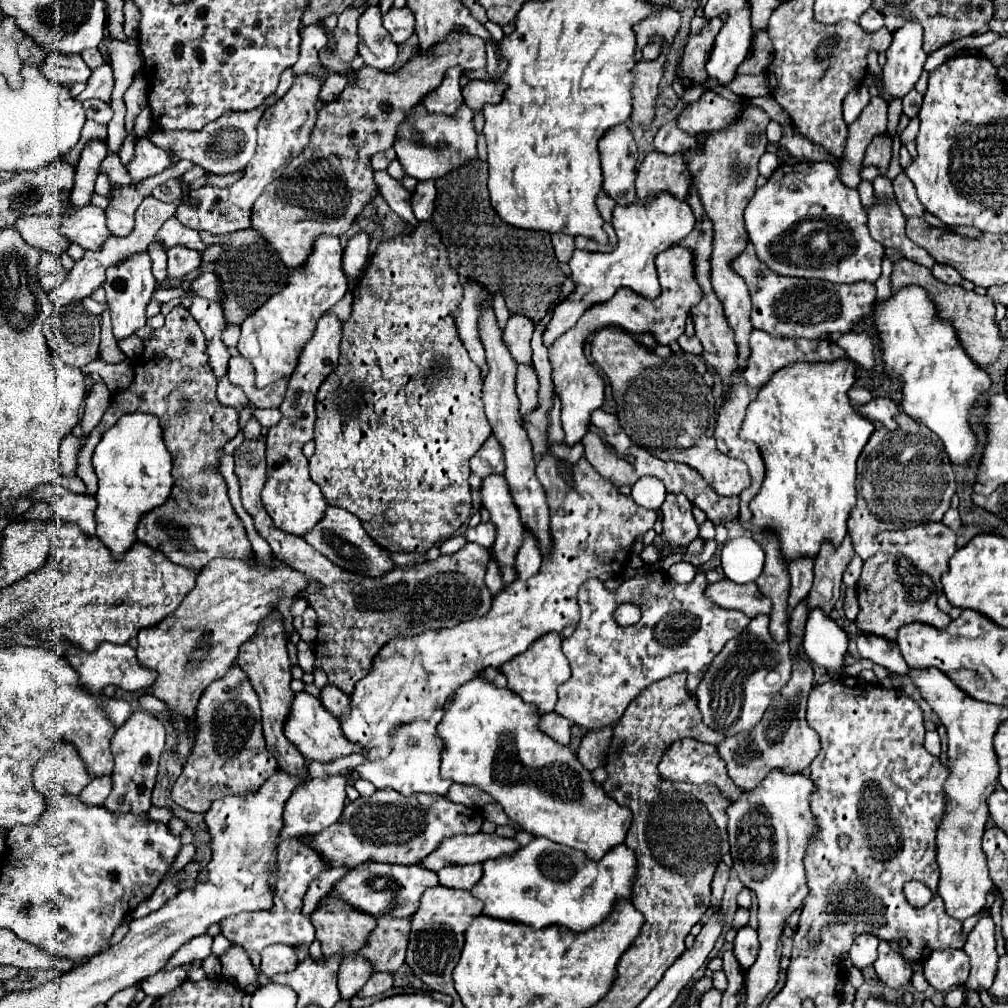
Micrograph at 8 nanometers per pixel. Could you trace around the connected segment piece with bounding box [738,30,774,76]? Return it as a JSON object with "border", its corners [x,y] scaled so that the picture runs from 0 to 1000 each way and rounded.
{"border":[[[752,30],[746,38],[746,46],[744,46],[744,52],[742,52],[738,63],[732,65],[732,73],[748,73],[748,75],[756,73],[762,67],[766,56],[768,56],[768,52],[766,52],[762,32]]]}

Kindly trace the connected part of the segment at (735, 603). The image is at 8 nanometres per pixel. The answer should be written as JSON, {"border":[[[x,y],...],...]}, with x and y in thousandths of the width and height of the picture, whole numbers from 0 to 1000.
{"border":[[[722,573],[708,577],[700,583],[700,593],[708,595],[716,603],[734,605],[740,611],[748,613],[752,609],[764,609],[764,595],[752,585],[748,577],[744,579],[730,579]]]}

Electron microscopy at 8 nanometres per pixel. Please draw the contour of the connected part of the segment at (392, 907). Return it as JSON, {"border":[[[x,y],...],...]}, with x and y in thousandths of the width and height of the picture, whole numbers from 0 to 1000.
{"border":[[[363,855],[349,863],[345,863],[335,875],[329,877],[329,883],[323,887],[325,891],[337,891],[345,899],[375,909],[391,909],[405,911],[415,901],[415,893],[419,885],[427,879],[435,879],[435,869],[429,863],[419,859],[397,859],[397,857],[379,857],[379,855]]]}

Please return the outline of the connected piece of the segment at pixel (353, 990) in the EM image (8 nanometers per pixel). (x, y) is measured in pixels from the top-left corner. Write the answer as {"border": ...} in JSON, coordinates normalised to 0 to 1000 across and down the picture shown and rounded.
{"border":[[[355,948],[355,950],[341,952],[335,962],[335,980],[337,980],[339,992],[349,992],[355,986],[355,982],[359,982],[359,978],[365,974],[367,966],[369,966],[369,960],[363,954],[363,950]]]}

